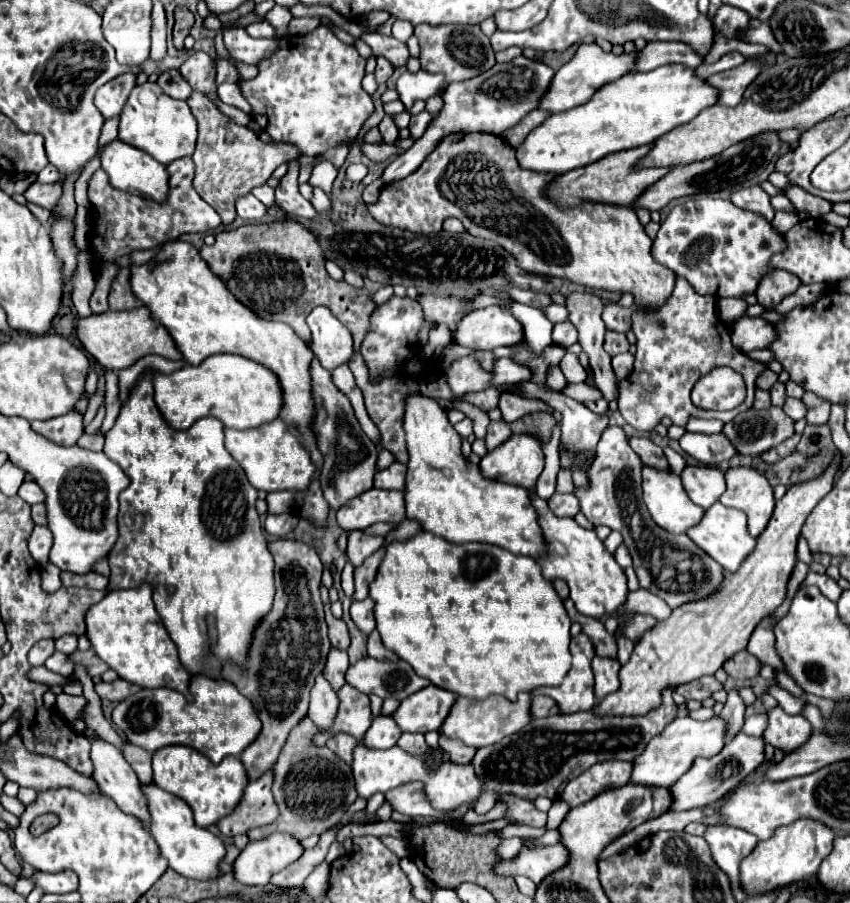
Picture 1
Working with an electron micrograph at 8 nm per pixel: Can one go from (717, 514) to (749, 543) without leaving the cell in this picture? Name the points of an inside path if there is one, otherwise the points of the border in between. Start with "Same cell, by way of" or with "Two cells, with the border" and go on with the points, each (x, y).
Same cell, by way of (736, 545)

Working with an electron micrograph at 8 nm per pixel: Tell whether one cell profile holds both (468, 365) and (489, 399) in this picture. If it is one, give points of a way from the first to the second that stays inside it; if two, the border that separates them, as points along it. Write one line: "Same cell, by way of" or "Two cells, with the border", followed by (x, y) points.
Two cells, with the border (459, 399), (461, 396), (482, 392), (483, 390), (494, 389)

